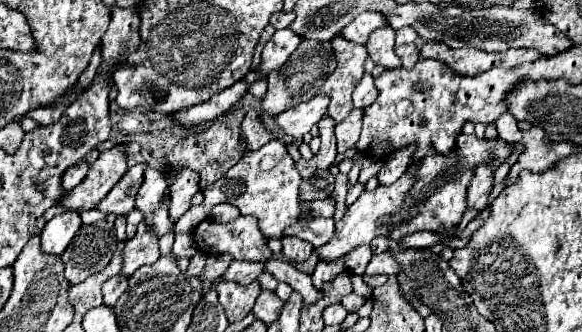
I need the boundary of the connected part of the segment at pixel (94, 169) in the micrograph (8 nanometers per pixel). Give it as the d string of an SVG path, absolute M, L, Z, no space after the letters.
M113 147L111 151L101 153L97 161L89 165L87 179L83 179L79 187L65 191L63 199L59 199L59 205L67 211L97 207L103 201L103 197L111 191L111 187L125 175L125 171L127 159L123 147Z

